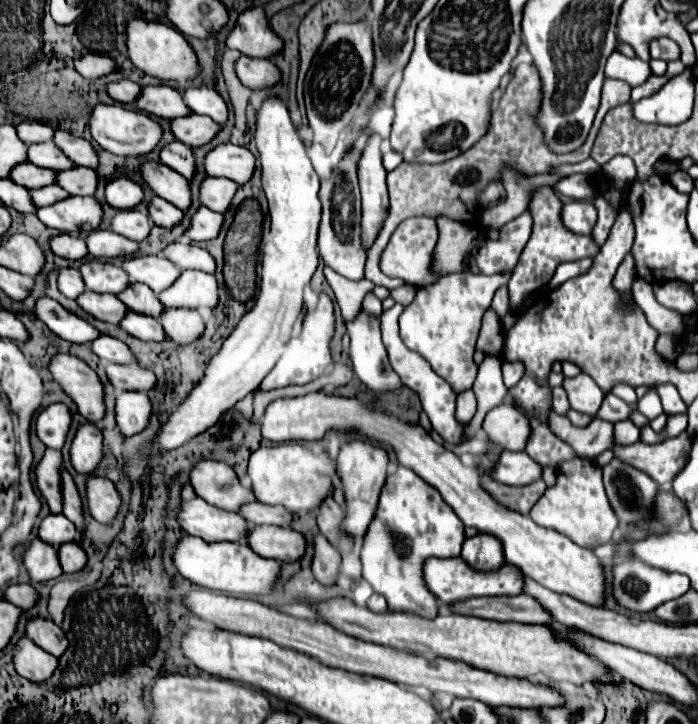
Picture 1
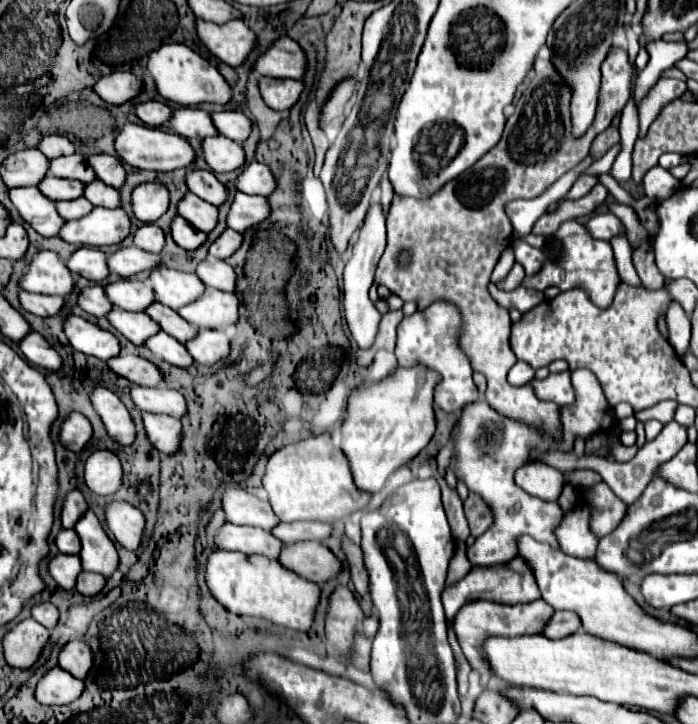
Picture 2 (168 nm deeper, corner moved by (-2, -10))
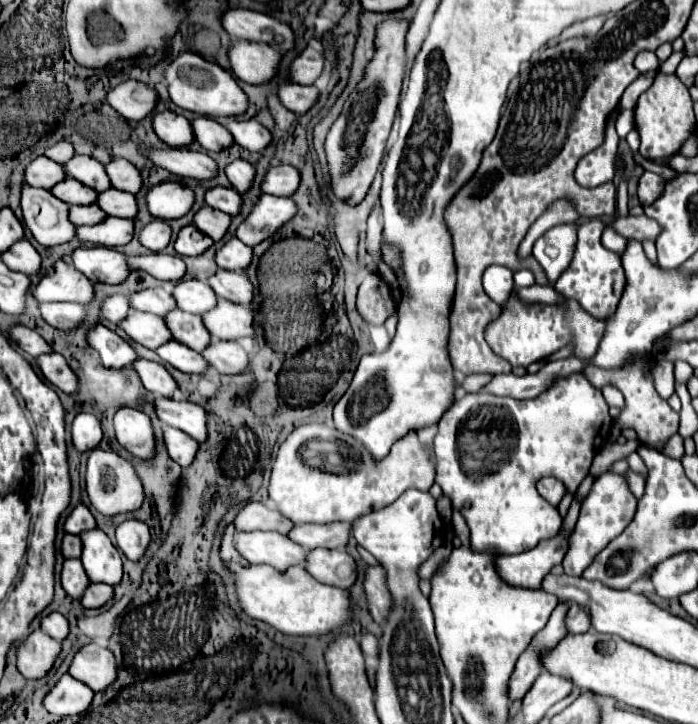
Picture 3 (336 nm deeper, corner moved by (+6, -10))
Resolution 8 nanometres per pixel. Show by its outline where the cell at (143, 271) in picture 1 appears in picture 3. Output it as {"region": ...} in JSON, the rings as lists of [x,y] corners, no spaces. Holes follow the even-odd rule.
{"region":[[[197,279],[179,281],[173,287],[171,297],[175,299],[177,309],[195,313],[195,315],[203,315],[203,311],[209,311],[209,307],[213,307],[213,303],[217,303],[213,289],[205,281],[197,281]]]}

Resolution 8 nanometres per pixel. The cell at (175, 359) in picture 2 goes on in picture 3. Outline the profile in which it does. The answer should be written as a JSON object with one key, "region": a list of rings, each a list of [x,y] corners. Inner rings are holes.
{"region":[[[167,341],[161,347],[155,349],[155,353],[169,365],[173,365],[175,369],[183,371],[183,373],[203,373],[207,371],[205,361],[201,359],[201,355],[177,341]]]}

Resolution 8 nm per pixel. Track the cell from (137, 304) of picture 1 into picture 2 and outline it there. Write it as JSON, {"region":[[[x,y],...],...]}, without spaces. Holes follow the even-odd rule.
{"region":[[[153,303],[145,313],[151,315],[151,319],[155,319],[161,325],[161,329],[171,337],[175,337],[179,343],[187,343],[189,339],[193,339],[193,335],[197,335],[195,327],[191,327],[177,311],[161,303]]]}

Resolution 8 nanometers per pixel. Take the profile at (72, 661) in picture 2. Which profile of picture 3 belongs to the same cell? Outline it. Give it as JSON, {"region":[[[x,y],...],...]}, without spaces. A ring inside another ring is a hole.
{"region":[[[89,643],[75,653],[69,665],[69,675],[89,685],[93,691],[101,691],[113,683],[113,677],[117,677],[117,663],[109,649]]]}

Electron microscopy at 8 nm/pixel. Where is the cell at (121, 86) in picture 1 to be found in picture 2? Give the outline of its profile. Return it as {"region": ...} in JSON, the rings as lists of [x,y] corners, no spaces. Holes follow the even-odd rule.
{"region":[[[147,101],[147,103],[139,103],[137,105],[137,117],[151,127],[161,127],[165,123],[169,123],[169,115],[173,115],[171,107],[159,101]]]}

